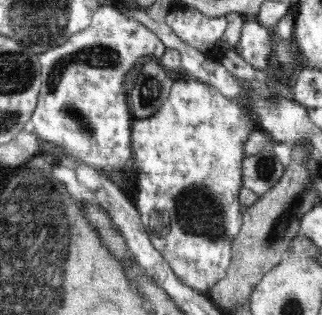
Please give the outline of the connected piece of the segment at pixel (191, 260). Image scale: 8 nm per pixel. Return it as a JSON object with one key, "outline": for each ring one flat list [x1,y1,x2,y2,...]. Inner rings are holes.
{"outline":[[187,75,182,79,172,82,169,95,158,112,146,118,133,119,131,145,133,148,134,168,137,169,137,190,136,194,133,195,133,199,140,213,143,229,148,234,147,237,150,239,153,247,168,261,168,265,170,265,170,269,174,271,176,277,186,286,198,292,208,292,220,280,223,280,231,264,231,244,242,226,242,210,240,210,241,204,238,196,240,188,243,186,242,160,245,158,244,144,246,144,248,136,251,136,256,130,260,130,260,126,257,126,256,119,248,113,248,109,244,109,242,102,226,98,213,86]]}

